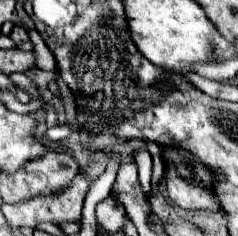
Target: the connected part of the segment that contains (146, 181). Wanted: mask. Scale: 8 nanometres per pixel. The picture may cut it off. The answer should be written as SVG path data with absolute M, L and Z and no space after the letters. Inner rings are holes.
M149 151L135 153L135 163L139 167L139 183L147 199L151 199L151 155Z

